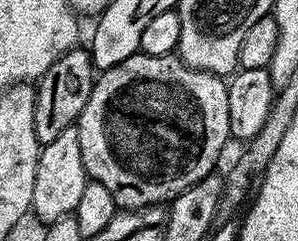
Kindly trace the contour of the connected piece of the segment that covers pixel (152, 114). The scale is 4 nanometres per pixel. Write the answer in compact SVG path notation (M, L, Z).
M138 51L125 62L102 69L77 121L81 158L88 177L101 182L113 194L119 210L163 206L189 190L189 186L200 184L216 171L215 163L231 136L227 86L224 77L191 68L175 54L150 56Z

